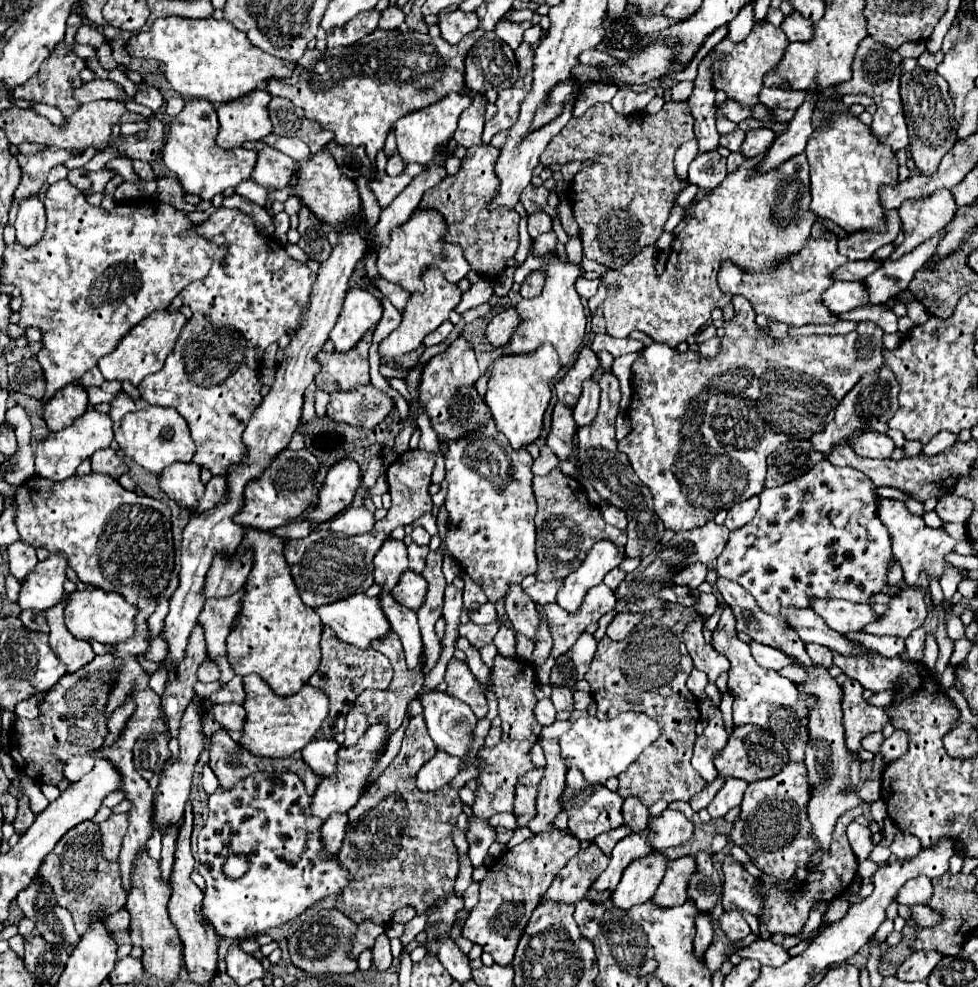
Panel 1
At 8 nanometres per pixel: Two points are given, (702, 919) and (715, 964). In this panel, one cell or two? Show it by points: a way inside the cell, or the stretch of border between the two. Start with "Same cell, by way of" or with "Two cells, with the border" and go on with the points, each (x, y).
Two cells, with the border (703, 961), (704, 954), (712, 942)

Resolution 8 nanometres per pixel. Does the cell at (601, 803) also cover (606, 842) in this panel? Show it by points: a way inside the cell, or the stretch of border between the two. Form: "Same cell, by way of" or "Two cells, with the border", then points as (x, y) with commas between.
Two cells, with the border (593, 842), (593, 839), (595, 839), (597, 835), (600, 835), (605, 831), (610, 831), (611, 829), (616, 829), (617, 827), (622, 827), (624, 824)

